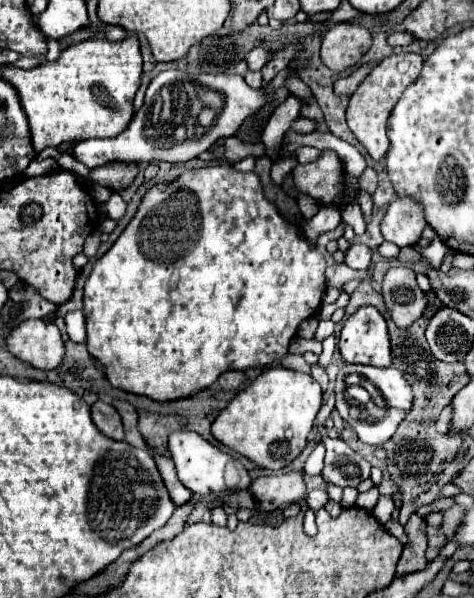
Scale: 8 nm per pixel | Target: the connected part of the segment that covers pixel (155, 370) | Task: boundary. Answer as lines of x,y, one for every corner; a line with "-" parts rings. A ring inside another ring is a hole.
206,166
196,170
186,170
178,180
170,184
158,184
150,188
142,204
132,218
132,222
126,226
126,230
120,234
120,238
114,242
114,246
94,264
86,284
84,284
84,316
86,316
86,346
88,352
104,366
106,378
114,388
148,396
160,404
190,398
198,394
200,390
208,388
218,380
218,376
226,370
246,370
254,366
266,366
274,360
282,360
288,354
288,346
292,338
298,332
298,326
302,320
316,316
324,298
326,290
326,260
324,256
314,248
314,244
308,244
298,228
294,224
288,224
276,210
274,204
270,204
264,198
260,178
254,172
238,172
232,166

